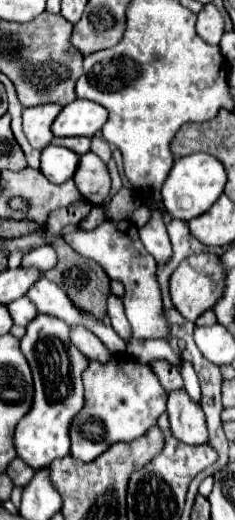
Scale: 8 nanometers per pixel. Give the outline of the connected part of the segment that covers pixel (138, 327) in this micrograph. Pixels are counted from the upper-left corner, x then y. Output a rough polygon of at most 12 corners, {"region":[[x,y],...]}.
{"region":[[104,221],[66,243],[124,283],[136,339],[166,339],[154,257],[136,225]]}

